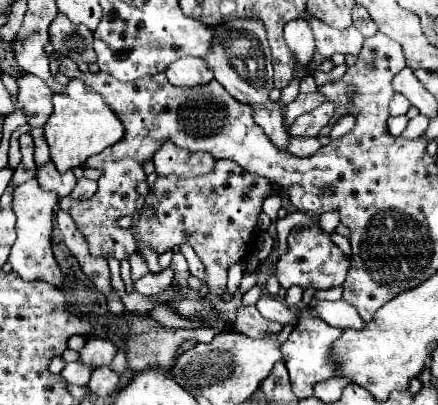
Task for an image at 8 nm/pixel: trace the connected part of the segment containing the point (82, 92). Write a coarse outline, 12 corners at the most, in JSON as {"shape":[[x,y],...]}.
{"shape":[[81,80],[53,94],[45,142],[59,172],[123,138],[123,124]]}

